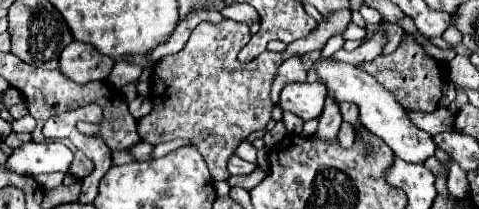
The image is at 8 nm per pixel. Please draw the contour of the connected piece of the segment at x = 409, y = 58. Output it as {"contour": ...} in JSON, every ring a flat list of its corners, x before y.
{"contour":[[408,35,394,53,380,55,372,61,364,61,358,67,364,69,366,73,370,73,388,91,392,91,396,101,400,101,400,105,404,109,432,113,438,107,438,99,442,95,440,87,444,81,444,71,434,59,430,59,430,55,424,53,424,49,414,41,412,35]]}

